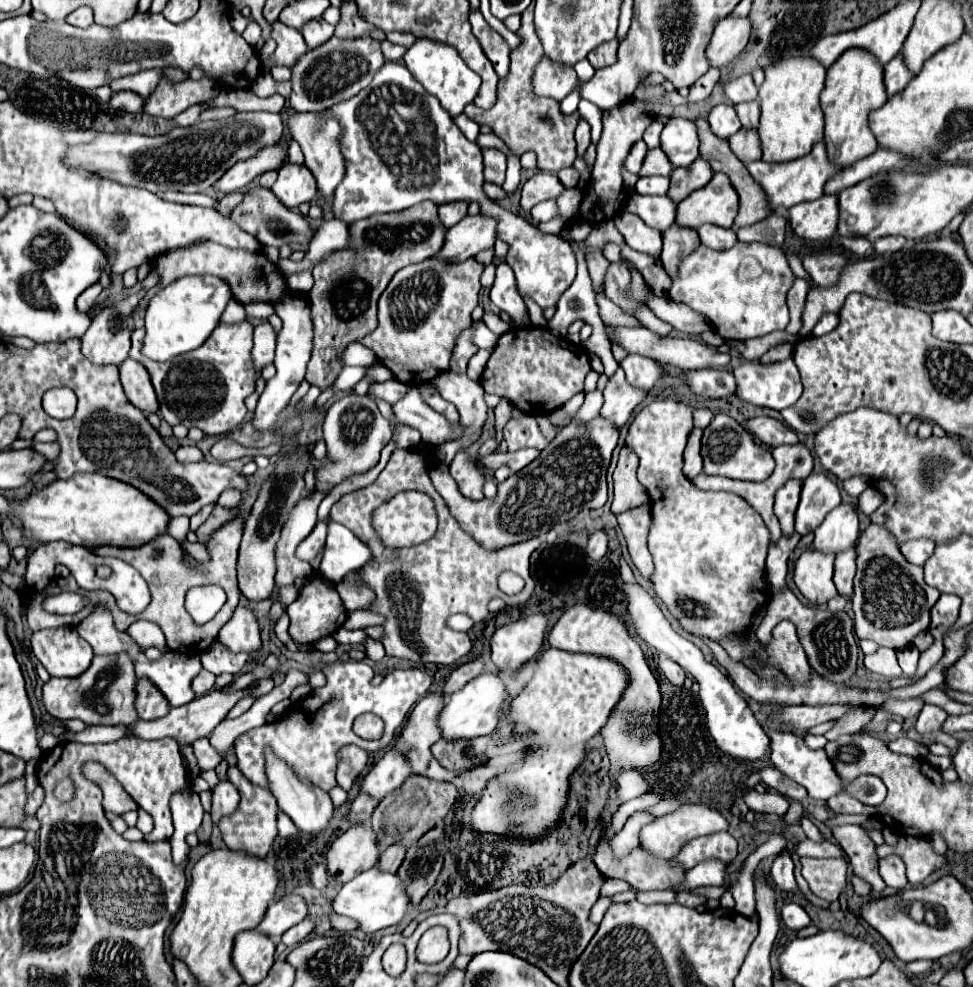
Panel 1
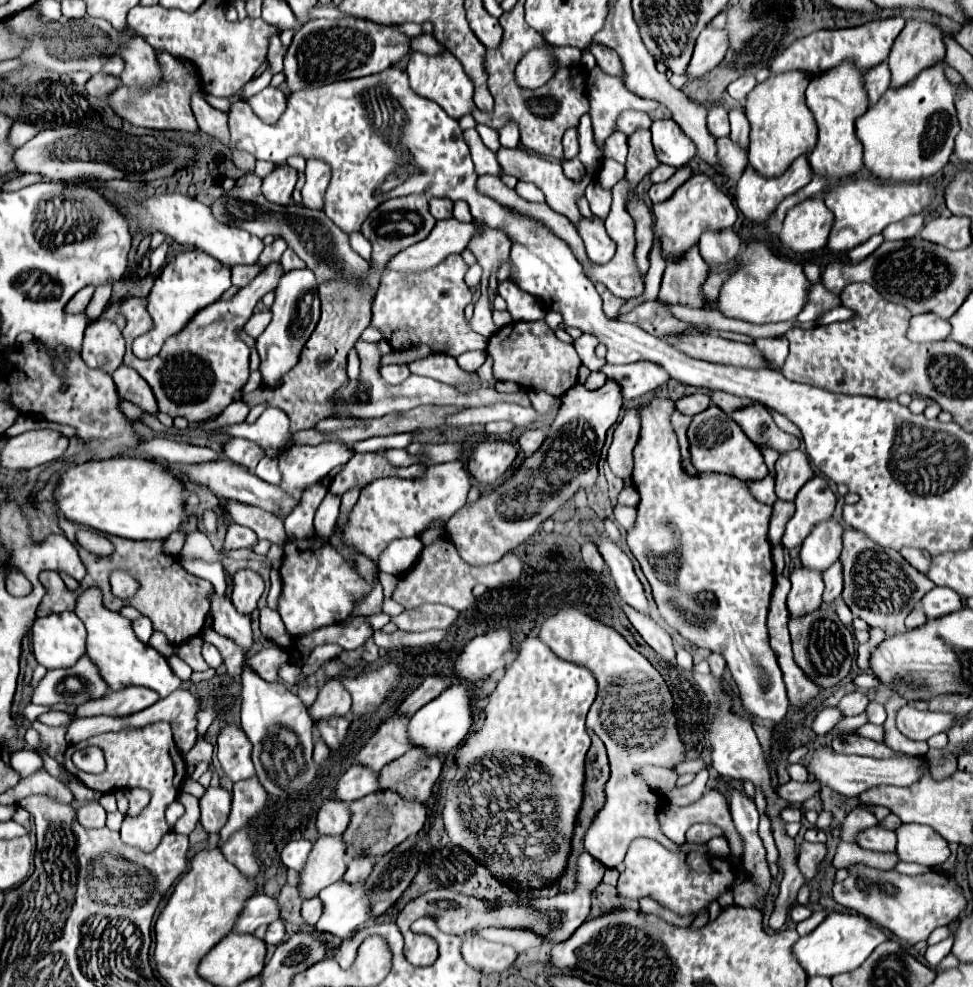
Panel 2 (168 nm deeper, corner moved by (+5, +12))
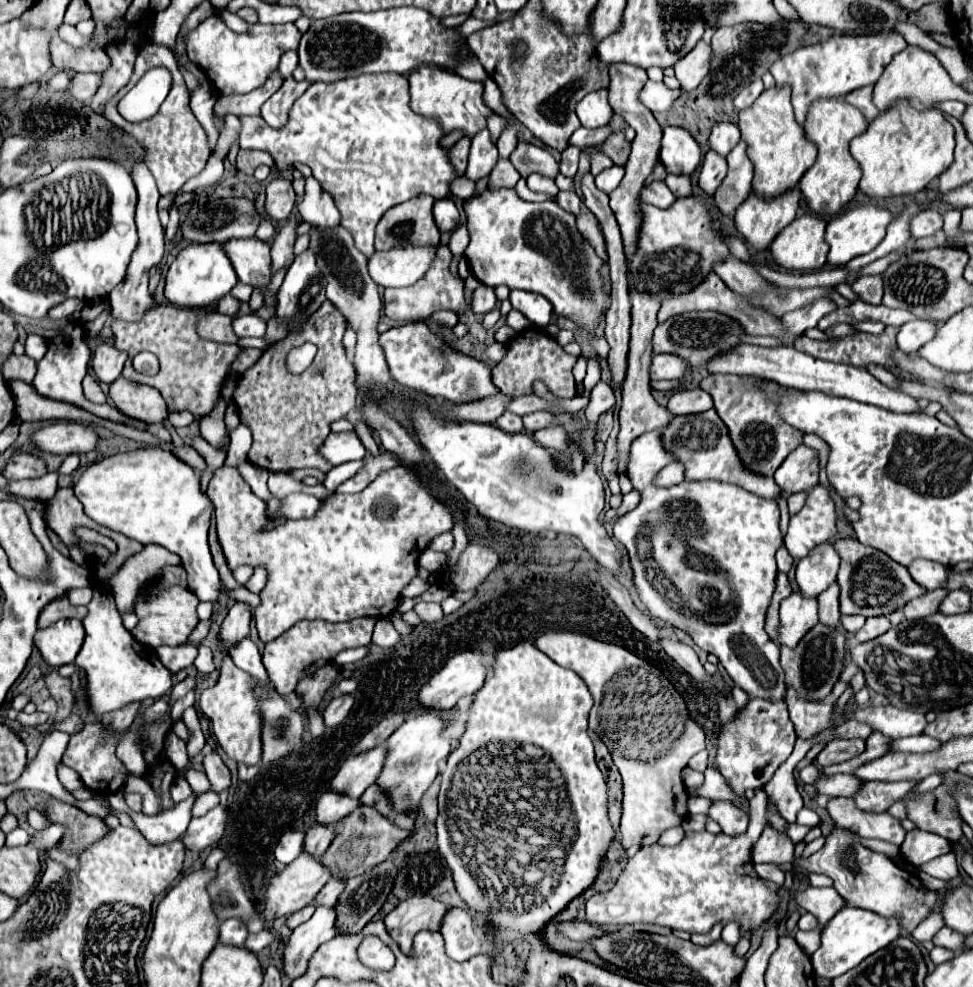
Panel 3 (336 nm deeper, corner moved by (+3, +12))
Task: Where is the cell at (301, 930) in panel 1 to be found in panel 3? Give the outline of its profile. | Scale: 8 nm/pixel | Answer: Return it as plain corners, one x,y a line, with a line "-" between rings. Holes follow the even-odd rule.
260,931
256,935
248,935
248,941
244,941
244,949
252,951
252,953
258,953
260,949
264,949
268,943
272,943
276,937
268,931

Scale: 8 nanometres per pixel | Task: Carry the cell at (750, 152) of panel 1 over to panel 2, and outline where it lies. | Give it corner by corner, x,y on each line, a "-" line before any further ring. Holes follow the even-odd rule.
722,137
718,139
718,159
724,175
740,177
748,165
748,151
744,147
738,147
738,143
734,143
730,137

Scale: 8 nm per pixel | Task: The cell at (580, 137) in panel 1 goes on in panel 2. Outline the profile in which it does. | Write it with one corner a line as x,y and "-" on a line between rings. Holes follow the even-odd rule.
570,127
570,129
564,133
562,143
564,143
564,159
576,157
576,155
578,155
578,149
580,149
580,145
578,145
578,129
576,129
576,127

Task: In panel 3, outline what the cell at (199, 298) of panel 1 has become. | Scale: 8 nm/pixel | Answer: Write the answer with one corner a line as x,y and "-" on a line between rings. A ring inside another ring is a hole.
192,243
186,249
178,253
174,263
170,265
166,273
166,289
164,295
170,303
178,307
208,307
230,293
230,289
236,285
238,277
236,271
228,259
228,255
222,251
222,245
218,243

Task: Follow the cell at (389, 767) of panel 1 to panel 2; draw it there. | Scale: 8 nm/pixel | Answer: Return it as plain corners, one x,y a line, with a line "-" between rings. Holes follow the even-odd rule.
352,765
336,785
336,797
342,801
354,801
378,791
378,773
370,771
370,767

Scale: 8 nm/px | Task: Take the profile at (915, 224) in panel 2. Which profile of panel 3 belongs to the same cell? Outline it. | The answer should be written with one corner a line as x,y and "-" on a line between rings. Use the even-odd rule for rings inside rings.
926,209
926,211
918,213
918,215
912,219
912,235
914,235
914,239
918,239
918,237
928,237
928,235
934,235
936,231
940,231
942,225
944,225
942,215
940,215
938,211

